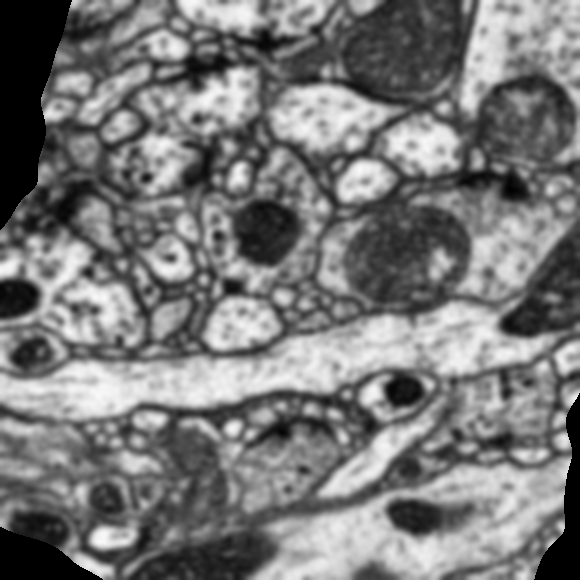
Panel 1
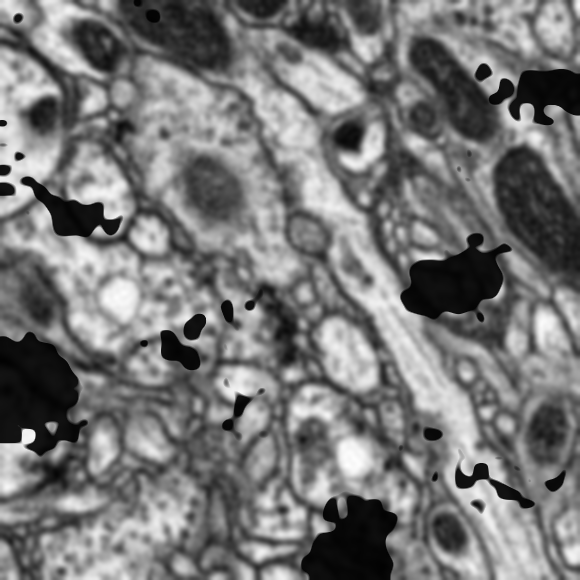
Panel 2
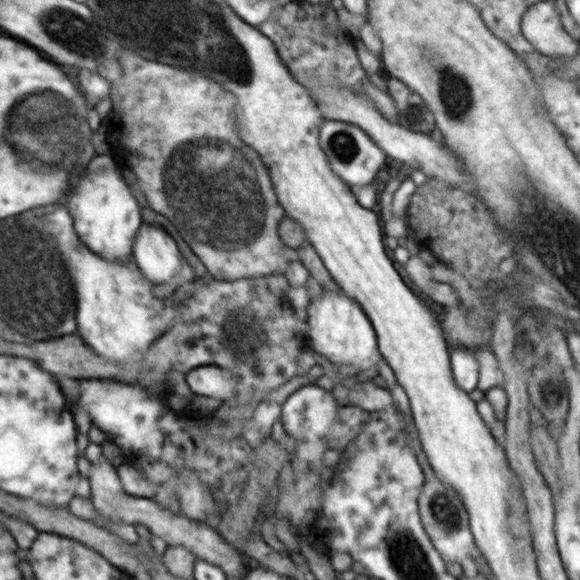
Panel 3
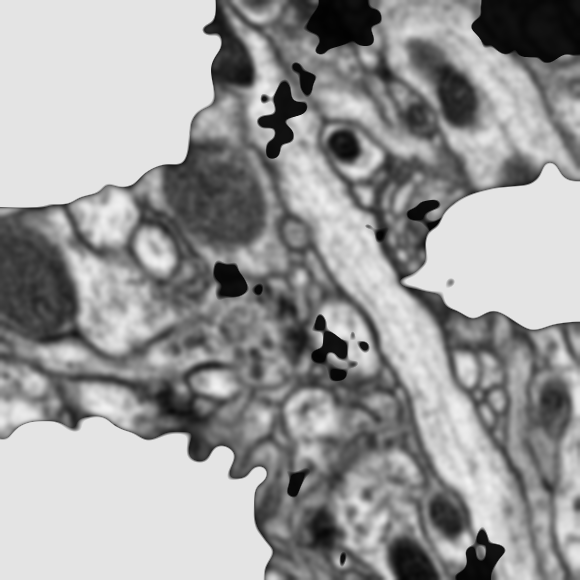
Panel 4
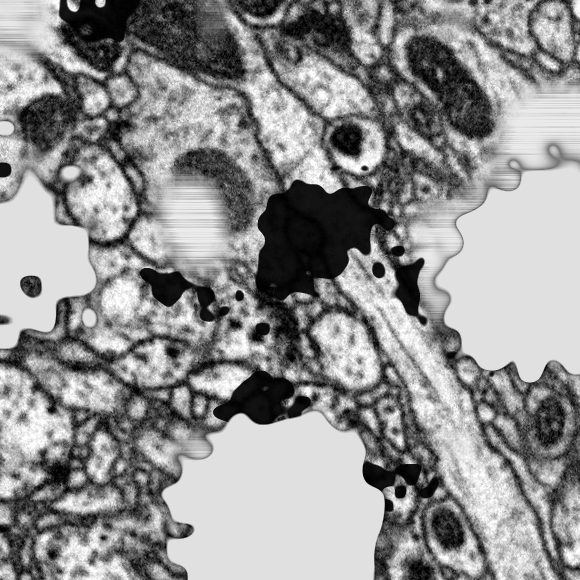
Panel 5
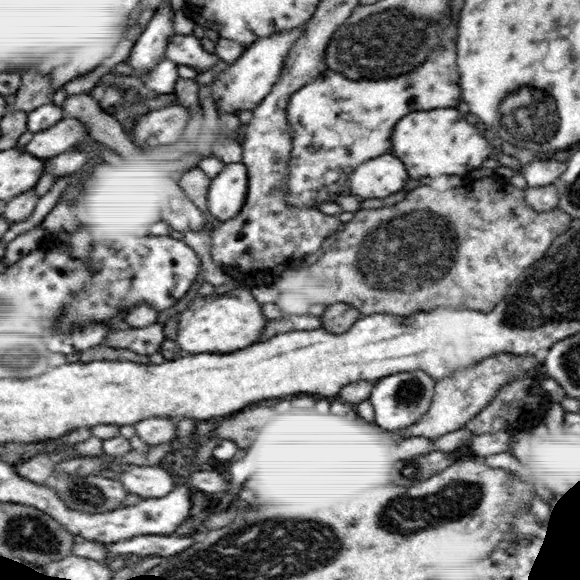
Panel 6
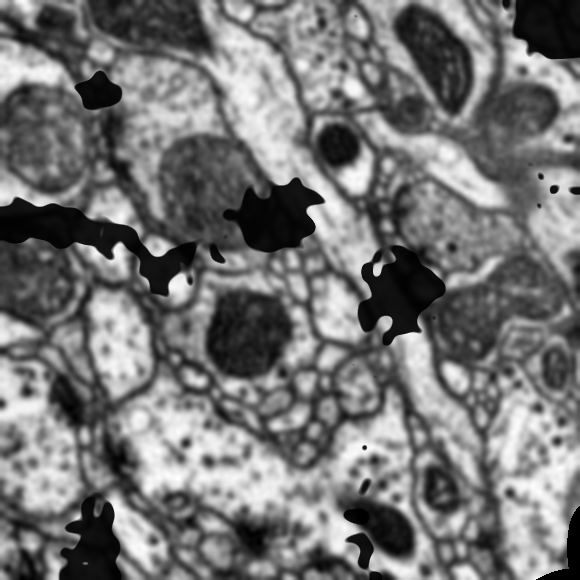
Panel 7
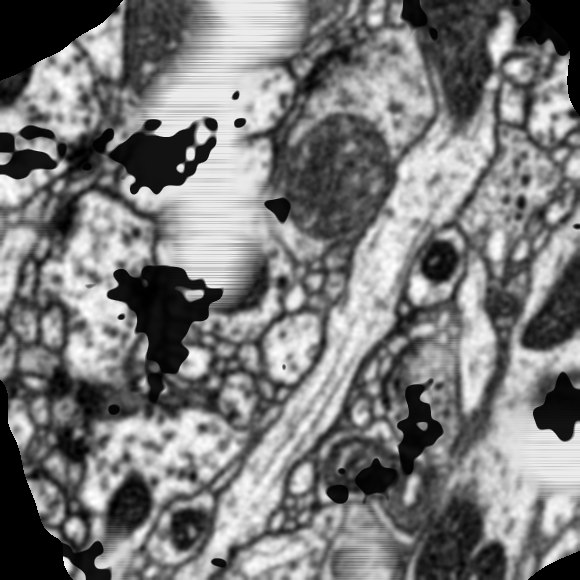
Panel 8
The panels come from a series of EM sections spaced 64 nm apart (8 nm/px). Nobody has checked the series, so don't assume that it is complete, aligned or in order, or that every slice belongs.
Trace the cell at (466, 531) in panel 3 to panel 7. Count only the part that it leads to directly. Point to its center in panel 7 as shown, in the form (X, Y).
(441, 494)

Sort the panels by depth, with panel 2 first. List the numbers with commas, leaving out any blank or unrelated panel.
2, 5, 6, 4, 3, 1, 8, 7

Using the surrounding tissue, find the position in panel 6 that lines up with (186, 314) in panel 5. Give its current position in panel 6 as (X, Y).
(303, 184)

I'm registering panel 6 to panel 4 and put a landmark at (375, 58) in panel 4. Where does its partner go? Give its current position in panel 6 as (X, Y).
(479, 449)

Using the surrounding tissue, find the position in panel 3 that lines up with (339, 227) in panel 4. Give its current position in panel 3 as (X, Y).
(339, 227)

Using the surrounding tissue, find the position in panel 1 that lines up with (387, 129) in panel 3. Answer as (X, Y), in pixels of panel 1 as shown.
(404, 440)

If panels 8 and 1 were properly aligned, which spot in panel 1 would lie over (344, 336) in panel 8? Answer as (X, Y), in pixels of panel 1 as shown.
(287, 361)

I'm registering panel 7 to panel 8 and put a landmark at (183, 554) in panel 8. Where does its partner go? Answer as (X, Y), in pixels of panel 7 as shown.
(464, 515)

